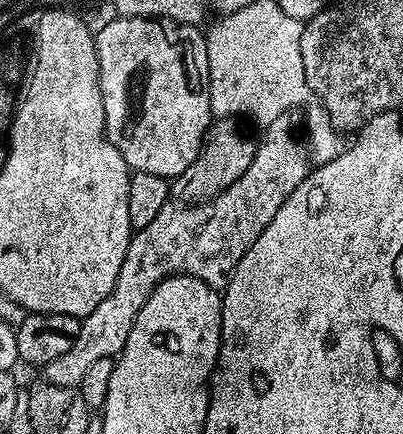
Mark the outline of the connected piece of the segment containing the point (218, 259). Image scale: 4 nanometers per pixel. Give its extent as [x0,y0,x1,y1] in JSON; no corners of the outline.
[42,114,309,388]

